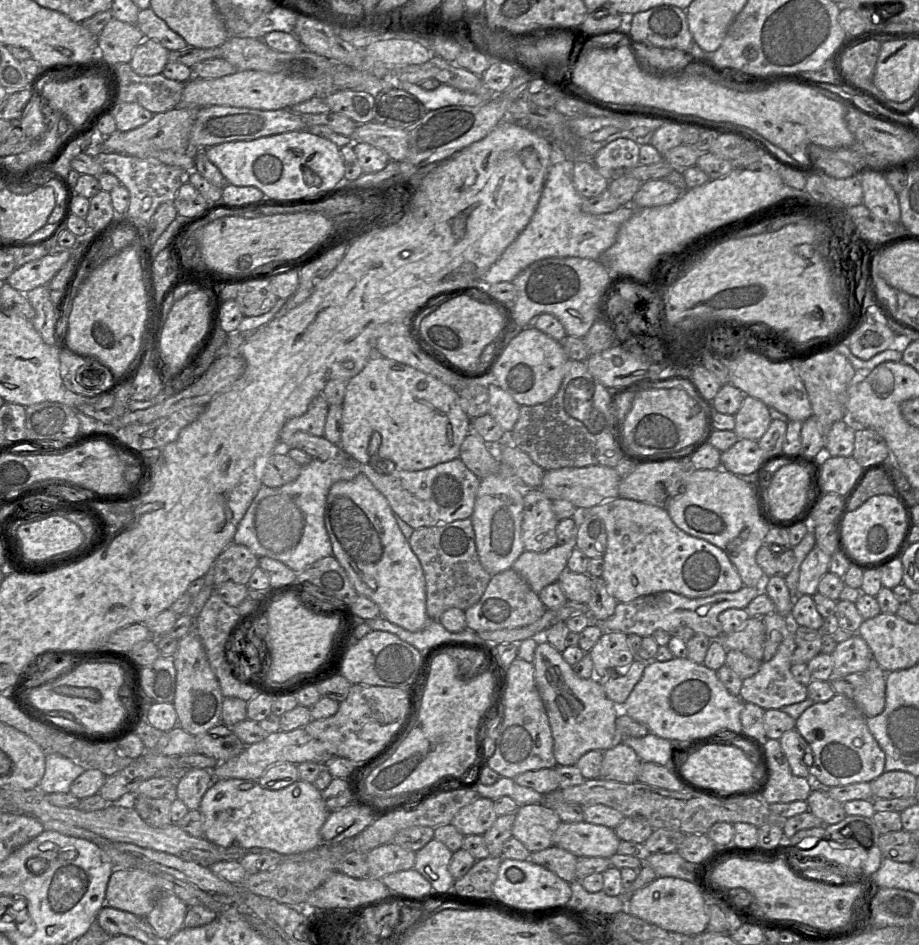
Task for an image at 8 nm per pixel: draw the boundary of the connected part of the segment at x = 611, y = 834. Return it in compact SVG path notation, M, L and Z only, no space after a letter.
M585 821L561 822L553 834L553 846L564 849L576 857L602 857L617 854L620 839L614 829Z

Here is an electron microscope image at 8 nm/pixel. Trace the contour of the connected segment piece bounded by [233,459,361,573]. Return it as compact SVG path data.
M312 459L309 464L301 467L299 476L290 483L280 487L261 486L240 520L233 537L233 543L248 547L258 557L281 561L296 573L300 573L321 558L333 555L324 521L327 494L335 482L352 480L361 473L359 468L348 468L334 461L319 459Z

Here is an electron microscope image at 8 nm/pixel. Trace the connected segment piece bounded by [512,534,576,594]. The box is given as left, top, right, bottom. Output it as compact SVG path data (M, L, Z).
M576 534L567 543L558 544L543 553L524 550L512 568L538 594L546 586L558 582L567 570L568 559L575 548Z

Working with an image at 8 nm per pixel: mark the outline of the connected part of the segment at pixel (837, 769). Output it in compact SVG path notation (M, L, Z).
M835 694L827 702L814 703L796 720L795 728L806 740L814 756L809 773L825 787L831 788L861 782L870 783L885 772L885 753L869 731L866 719L852 699L842 694Z

